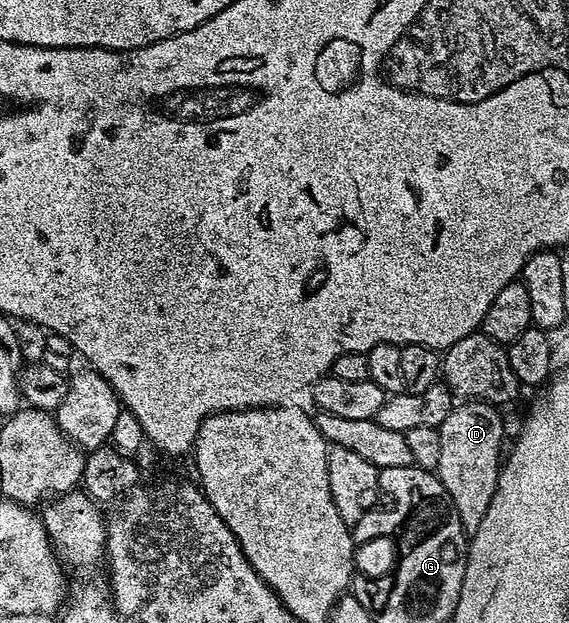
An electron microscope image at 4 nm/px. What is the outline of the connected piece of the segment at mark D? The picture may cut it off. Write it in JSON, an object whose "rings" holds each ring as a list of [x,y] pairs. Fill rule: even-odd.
{"rings":[[[462,400],[454,404],[453,410],[443,419],[439,426],[440,456],[438,467],[435,470],[437,478],[447,487],[455,507],[459,511],[459,519],[463,523],[466,534],[471,535],[483,523],[483,515],[487,515],[487,507],[491,507],[491,495],[495,495],[497,477],[501,473],[503,464],[503,449],[501,453],[501,440],[505,437],[505,425],[501,422],[502,410],[495,405],[489,405],[486,401]]]}

